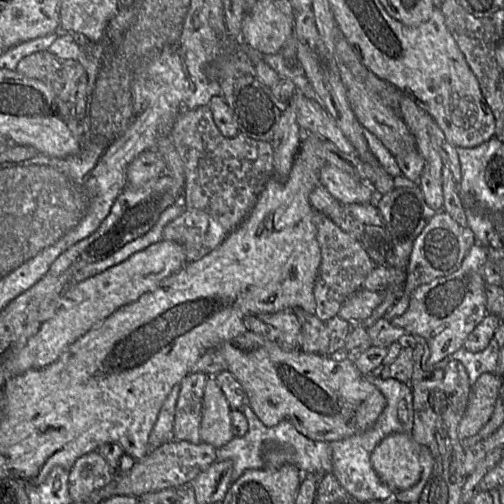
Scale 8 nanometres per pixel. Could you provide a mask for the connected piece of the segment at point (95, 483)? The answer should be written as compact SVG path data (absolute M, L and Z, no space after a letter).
M99 450L79 457L69 470L69 494L72 502L79 502L108 485L121 471L108 463Z

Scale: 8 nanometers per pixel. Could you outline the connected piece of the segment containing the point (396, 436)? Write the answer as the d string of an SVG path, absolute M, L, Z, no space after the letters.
M392 433L372 452L371 465L391 490L404 491L421 479L422 448L423 446L418 444L410 433Z

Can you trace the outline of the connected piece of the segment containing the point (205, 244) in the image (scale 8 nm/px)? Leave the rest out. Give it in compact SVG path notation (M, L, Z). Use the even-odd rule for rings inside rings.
M186 208L163 229L163 239L180 244L186 263L197 261L214 250L229 232L208 213Z

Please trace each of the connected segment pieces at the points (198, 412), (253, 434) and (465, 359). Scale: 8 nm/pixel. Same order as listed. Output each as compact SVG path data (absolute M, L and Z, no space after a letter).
M190 372L179 383L180 392L175 409L173 429L173 437L175 440L188 441L191 443L202 442L200 437L200 425L202 421L203 396L206 382L209 377L213 378L213 376L208 376L202 372Z
M248 404L243 405L240 410L248 420L247 433L242 437L234 437L225 446L217 449L217 461L230 460L232 462L231 484L246 470L277 469L286 464L294 465L302 475L332 473L332 450L329 443L309 439L288 420L283 420L274 426L266 426Z
M492 339L487 348L481 352L473 353L462 347L451 357L465 366L471 384L483 373L498 374L500 348L495 339Z

